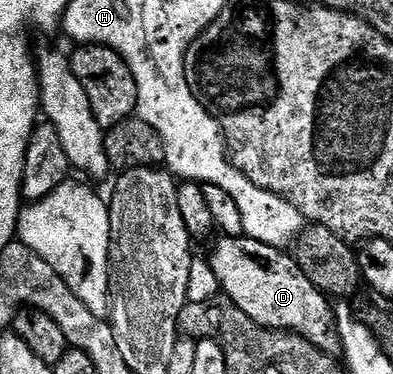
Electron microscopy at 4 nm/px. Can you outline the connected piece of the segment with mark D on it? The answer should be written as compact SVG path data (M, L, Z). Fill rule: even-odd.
M243 235L228 236L216 244L212 252L212 272L220 283L220 288L229 296L230 304L242 314L246 314L255 324L267 330L291 330L307 340L314 336L315 340L323 340L334 335L328 327L333 317L333 305L329 297L319 292L275 247L245 238Z

